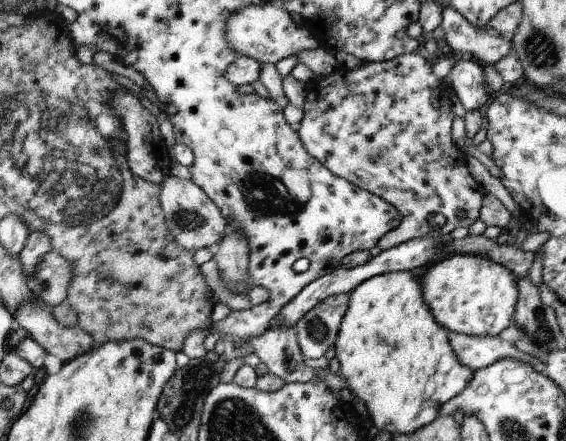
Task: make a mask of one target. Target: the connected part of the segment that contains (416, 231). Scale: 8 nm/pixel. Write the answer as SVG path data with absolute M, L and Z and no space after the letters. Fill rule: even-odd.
M416 51L402 54L401 56L395 57L393 60L385 62L363 62L359 67L354 69L344 69L344 71L338 70L334 71L330 76L316 77L307 90L306 101L302 107L304 115L297 132L300 134L301 141L308 153L314 156L318 161L321 161L338 177L346 178L346 181L358 186L359 189L369 191L370 193L376 194L378 197L384 198L401 212L401 223L398 224L398 227L386 233L385 236L382 236L382 239L377 243L377 246L383 251L392 249L408 240L425 238L426 236L430 237L434 233L438 236L448 237L453 229L457 227L469 227L479 218L480 205L482 205L480 187L478 187L478 183L474 181L474 177L468 173L468 169L466 169L466 165L464 165L464 153L456 147L454 141L452 141L452 135L450 135L450 133L452 133L452 121L454 121L452 103L450 103L451 99L448 99L446 89L434 89L434 87L444 87L444 83L432 73L432 63L427 61ZM458 209L465 211L466 217L459 219L458 215L456 215ZM429 213L442 213L446 218L445 225L436 232L428 226Z

